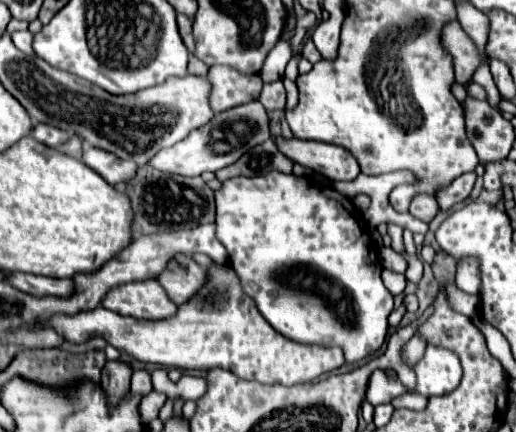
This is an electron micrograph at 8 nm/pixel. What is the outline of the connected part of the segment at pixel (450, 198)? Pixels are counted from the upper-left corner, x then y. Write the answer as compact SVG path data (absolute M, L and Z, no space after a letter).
M466 172L466 174L458 176L456 180L452 180L448 186L440 188L440 192L438 192L440 210L448 210L450 206L462 202L470 194L474 180L476 180L476 172Z

